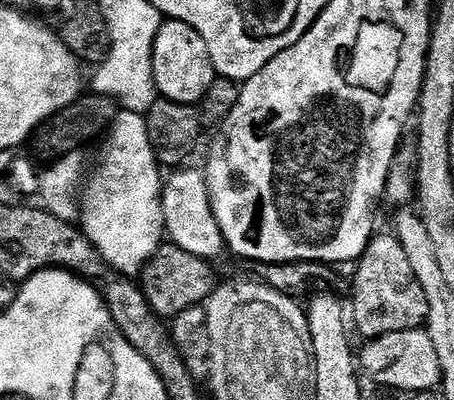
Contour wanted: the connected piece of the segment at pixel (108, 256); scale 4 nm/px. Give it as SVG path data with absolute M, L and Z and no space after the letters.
M120 109L103 141L100 162L94 165L82 190L78 221L104 262L132 279L166 241L162 166L154 155L148 119L143 113Z

